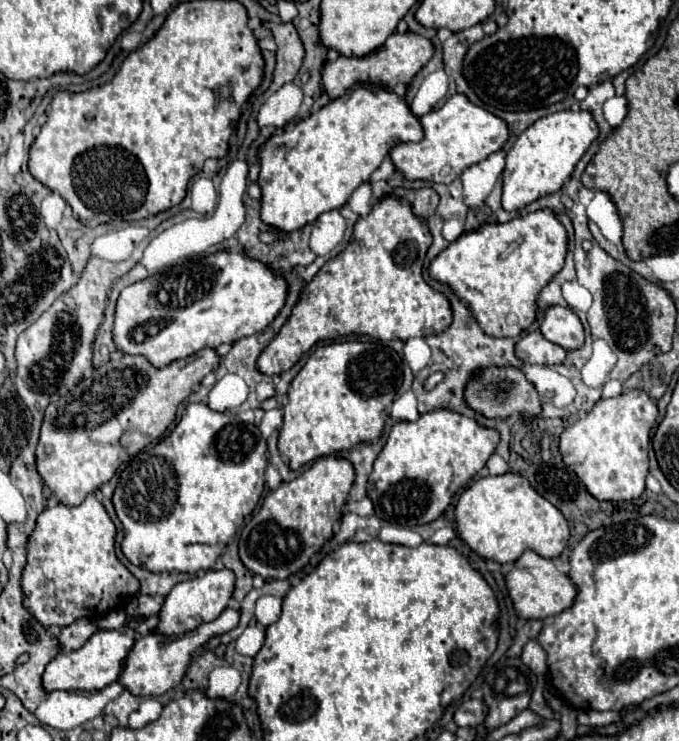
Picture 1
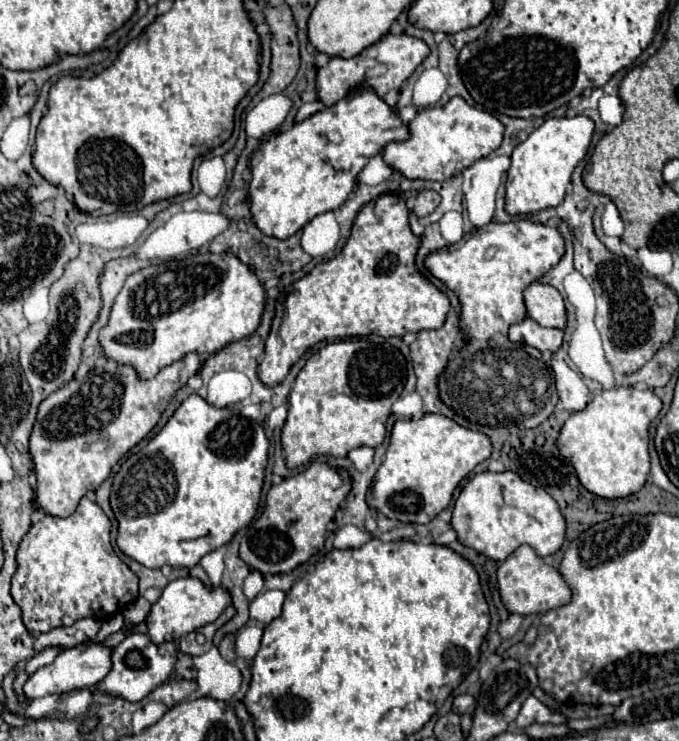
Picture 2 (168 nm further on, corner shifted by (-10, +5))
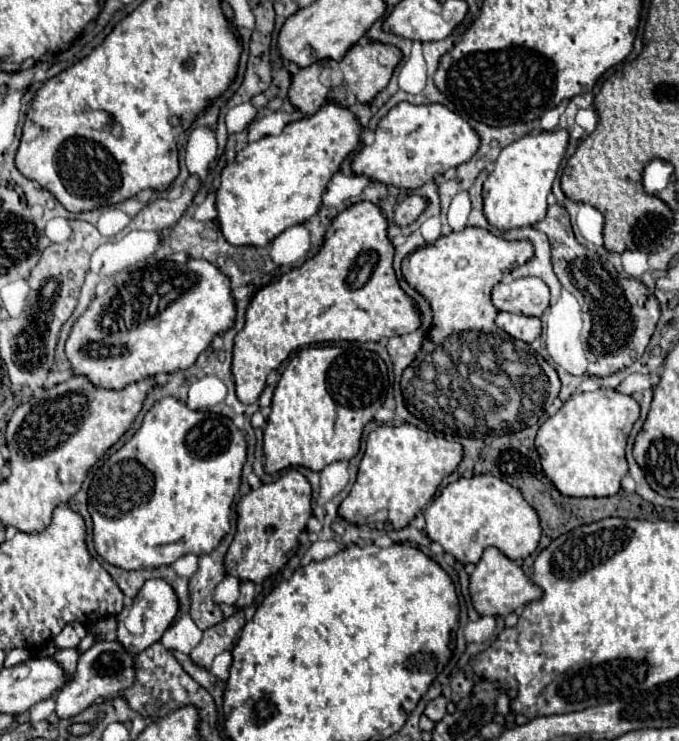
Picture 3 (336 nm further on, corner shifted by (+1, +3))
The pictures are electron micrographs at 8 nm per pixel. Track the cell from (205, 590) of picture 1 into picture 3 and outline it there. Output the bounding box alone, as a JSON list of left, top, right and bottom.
[117,580,179,654]

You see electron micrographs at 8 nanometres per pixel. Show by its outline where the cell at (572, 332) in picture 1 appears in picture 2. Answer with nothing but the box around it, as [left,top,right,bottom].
[524,282,566,328]

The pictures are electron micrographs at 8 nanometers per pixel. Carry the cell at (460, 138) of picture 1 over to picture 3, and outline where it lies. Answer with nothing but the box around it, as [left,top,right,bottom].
[353,102,479,188]

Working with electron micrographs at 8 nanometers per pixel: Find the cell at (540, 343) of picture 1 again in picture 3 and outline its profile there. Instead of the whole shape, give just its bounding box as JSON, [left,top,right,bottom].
[495,312,541,344]

